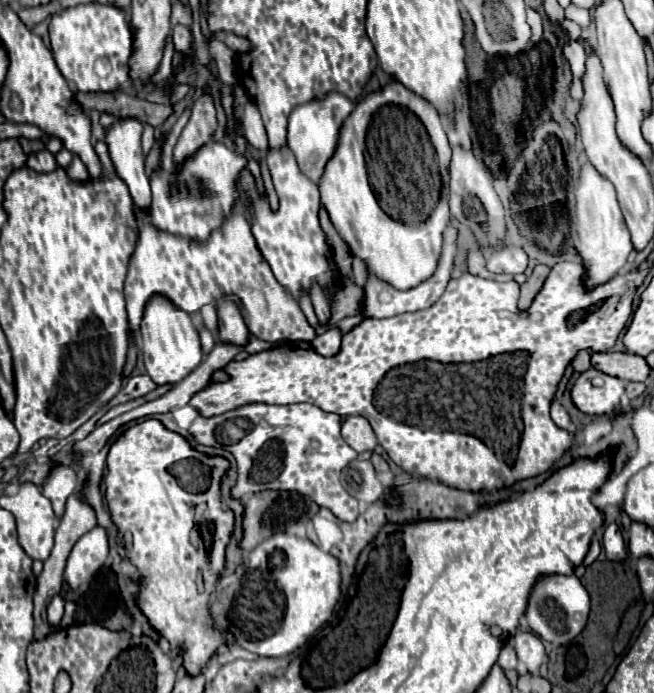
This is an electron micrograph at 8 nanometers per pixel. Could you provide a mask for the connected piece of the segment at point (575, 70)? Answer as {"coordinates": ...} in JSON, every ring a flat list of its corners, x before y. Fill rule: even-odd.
{"coordinates":[[568,42,564,46,564,58,570,64,572,76,574,78,582,78,584,74,584,60,586,60,586,50,580,42]]}

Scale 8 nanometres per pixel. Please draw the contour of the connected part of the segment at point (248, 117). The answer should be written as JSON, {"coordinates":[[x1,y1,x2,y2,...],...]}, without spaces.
{"coordinates":[[250,104,246,112,242,112,242,126,244,126,244,134,246,134,248,144,252,148,260,150,260,152,266,152,268,150,268,138,266,138,266,130,264,130,262,118,256,112,254,104]]}

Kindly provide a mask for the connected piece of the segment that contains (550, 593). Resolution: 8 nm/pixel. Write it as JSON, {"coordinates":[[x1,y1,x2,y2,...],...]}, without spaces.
{"coordinates":[[540,576,540,580,536,580,530,592,524,618,528,620,532,632,538,634,542,640,548,640,556,646,564,646,570,644,582,632,588,620,588,612,590,598,576,576]]}

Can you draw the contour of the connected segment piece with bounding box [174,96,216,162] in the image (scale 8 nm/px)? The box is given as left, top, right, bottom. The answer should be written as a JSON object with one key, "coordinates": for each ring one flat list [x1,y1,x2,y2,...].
{"coordinates":[[202,96,192,106,192,116,182,130,178,144,174,148,174,160,182,162,192,156,200,146,204,146,216,130,216,112,210,96]]}

